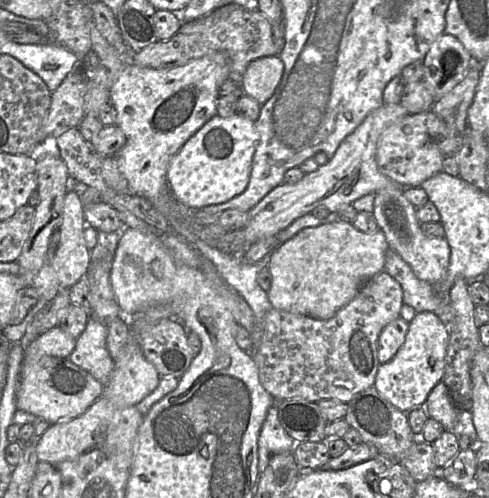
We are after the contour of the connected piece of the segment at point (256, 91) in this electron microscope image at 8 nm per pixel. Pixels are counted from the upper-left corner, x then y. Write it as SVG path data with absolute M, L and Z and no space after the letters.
M278 55L252 61L241 81L241 89L262 105L274 93L283 72L284 63Z

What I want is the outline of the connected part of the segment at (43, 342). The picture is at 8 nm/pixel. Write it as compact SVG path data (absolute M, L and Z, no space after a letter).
M56 325L30 343L24 350L23 362L36 362L43 356L68 358L75 342L76 339Z

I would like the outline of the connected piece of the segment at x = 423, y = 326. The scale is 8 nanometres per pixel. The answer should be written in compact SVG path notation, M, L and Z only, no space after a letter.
M419 312L409 323L404 343L385 364L380 364L373 387L397 409L408 414L414 408L425 406L434 386L442 381L449 333L434 312Z

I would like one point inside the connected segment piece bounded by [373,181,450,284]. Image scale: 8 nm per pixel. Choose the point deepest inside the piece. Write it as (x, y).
(428, 257)

